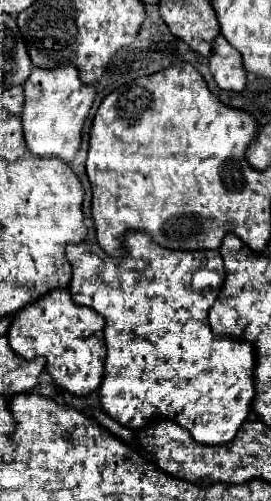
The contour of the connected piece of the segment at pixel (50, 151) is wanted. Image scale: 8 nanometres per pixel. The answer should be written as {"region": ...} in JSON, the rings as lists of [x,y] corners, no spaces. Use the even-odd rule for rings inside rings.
{"region":[[[71,63],[53,69],[33,67],[23,87],[25,87],[25,105],[21,119],[27,149],[39,157],[57,157],[65,163],[71,163],[75,159],[75,153],[79,151],[81,129],[93,105],[95,87],[81,83],[79,73]]]}

